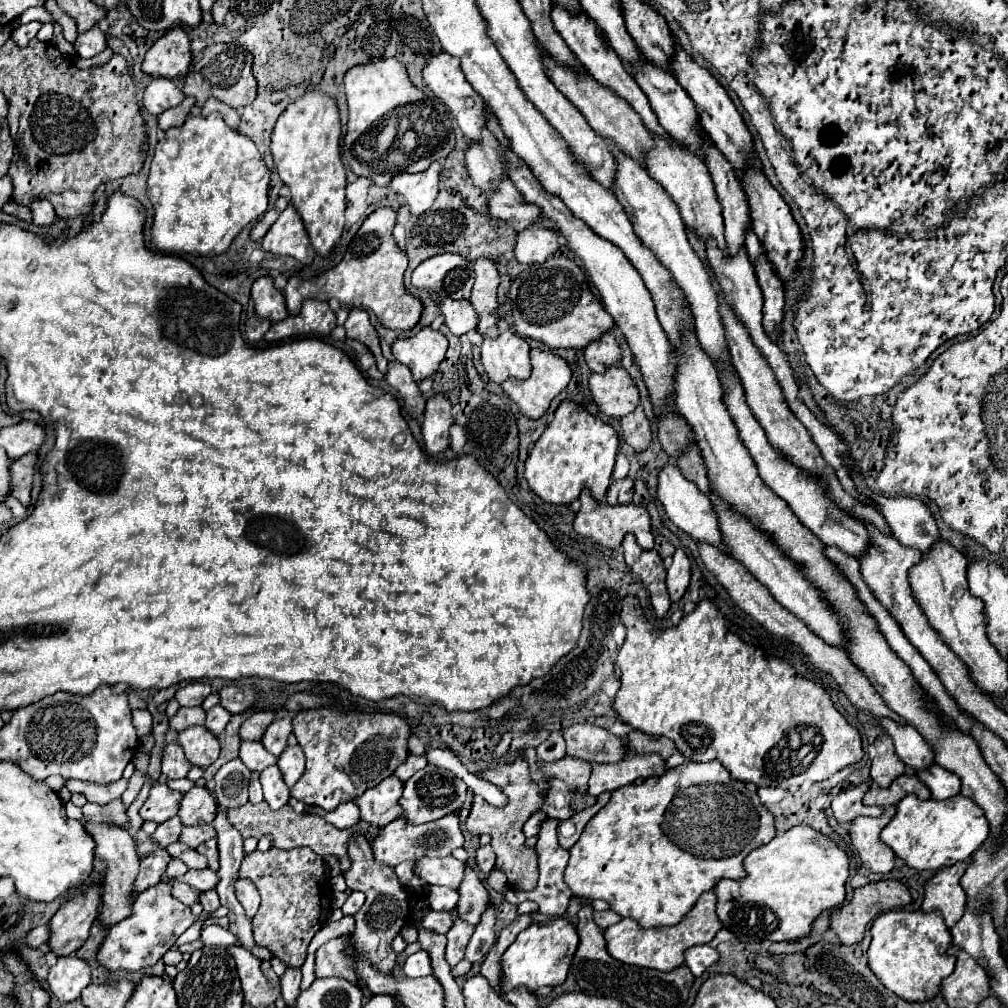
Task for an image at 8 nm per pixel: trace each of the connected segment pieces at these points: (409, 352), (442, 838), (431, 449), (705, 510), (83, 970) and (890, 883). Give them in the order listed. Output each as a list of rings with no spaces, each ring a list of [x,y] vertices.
[[[422,328],[416,336],[408,340],[396,340],[392,344],[394,358],[408,366],[412,378],[422,382],[424,378],[432,378],[444,360],[448,348],[448,340],[442,332],[434,332],[432,328]]]
[[[456,814],[444,816],[444,818],[434,820],[434,822],[426,822],[426,824],[420,824],[420,826],[414,826],[414,824],[406,822],[406,818],[400,816],[396,820],[392,820],[390,824],[386,824],[384,828],[380,828],[380,832],[370,842],[374,860],[378,864],[384,864],[384,866],[390,866],[390,868],[394,868],[394,866],[398,866],[400,862],[406,862],[406,860],[416,860],[420,856],[444,858],[454,848],[460,848],[462,844],[464,844],[464,836],[462,836],[460,822],[458,822]]]
[[[436,394],[426,402],[424,412],[424,424],[422,424],[422,436],[424,436],[424,448],[428,456],[438,456],[440,452],[448,450],[450,446],[450,426],[454,424],[452,406],[446,400],[446,396]]]
[[[664,464],[658,474],[658,492],[656,498],[664,506],[668,518],[686,534],[690,534],[694,540],[706,540],[708,544],[718,544],[722,548],[722,534],[718,530],[718,518],[714,516],[714,508],[702,492],[698,492],[698,486],[694,486],[690,480],[686,480],[674,464]]]
[[[76,954],[58,958],[56,966],[52,966],[48,972],[50,992],[64,1004],[78,1000],[80,992],[88,984],[90,984],[90,968]]]
[[[880,880],[880,882],[870,882],[862,888],[856,888],[852,898],[848,902],[844,902],[842,906],[834,908],[832,914],[830,914],[830,930],[836,932],[836,936],[840,938],[842,944],[856,944],[864,938],[864,930],[866,930],[866,924],[872,922],[878,914],[886,912],[886,910],[892,910],[892,908],[898,908],[898,906],[906,906],[910,904],[910,892],[904,884],[900,884],[898,880]]]

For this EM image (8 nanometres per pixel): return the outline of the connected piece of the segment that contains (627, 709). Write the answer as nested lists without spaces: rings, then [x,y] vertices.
[[[636,596],[622,600],[620,620],[626,626],[626,640],[616,654],[616,666],[622,670],[620,690],[614,698],[616,716],[632,726],[654,736],[666,736],[676,744],[676,750],[688,762],[720,760],[730,772],[730,778],[760,786],[800,786],[802,782],[820,782],[838,770],[862,760],[864,750],[860,734],[832,706],[828,692],[794,672],[794,668],[774,656],[762,656],[756,646],[742,642],[730,634],[720,610],[702,600],[678,626],[658,630],[646,622]]]

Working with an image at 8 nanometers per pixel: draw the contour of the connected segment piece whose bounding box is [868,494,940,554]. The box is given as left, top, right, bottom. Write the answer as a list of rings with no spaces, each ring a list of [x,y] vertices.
[[[868,494],[880,508],[882,516],[892,528],[892,536],[904,546],[916,548],[928,554],[940,540],[938,526],[928,506],[916,498],[886,498],[880,494]]]

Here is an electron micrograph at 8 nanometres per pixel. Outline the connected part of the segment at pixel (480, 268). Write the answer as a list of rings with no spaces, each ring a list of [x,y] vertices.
[[[478,258],[474,262],[474,272],[476,272],[476,282],[474,282],[474,288],[472,288],[470,304],[474,306],[474,310],[480,318],[476,330],[484,338],[496,338],[498,336],[498,328],[496,328],[496,308],[498,308],[496,288],[500,284],[500,276],[498,276],[494,262],[486,260],[486,258]]]

